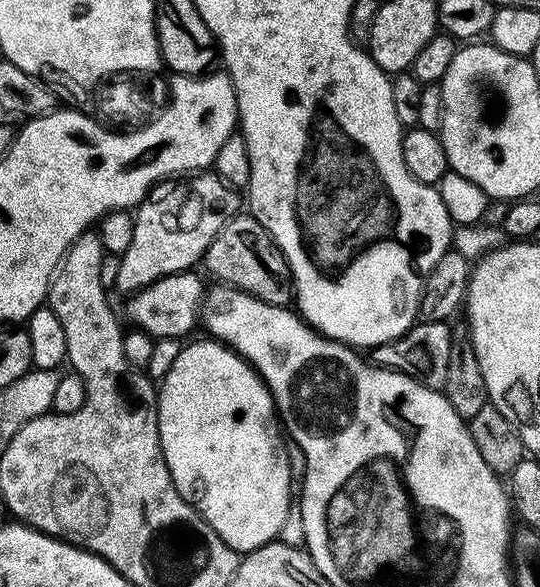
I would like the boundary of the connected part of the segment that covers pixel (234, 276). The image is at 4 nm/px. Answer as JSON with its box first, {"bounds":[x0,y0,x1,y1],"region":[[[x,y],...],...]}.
{"bounds":[202,212,293,306],"region":[[[241,212],[224,225],[204,254],[202,266],[216,277],[217,283],[235,286],[237,290],[271,306],[288,306],[293,301],[292,273],[288,271],[284,253],[268,229],[251,213]]]}

